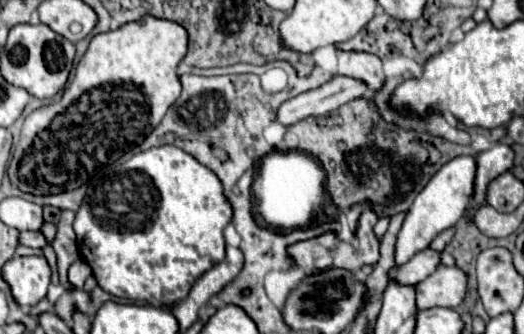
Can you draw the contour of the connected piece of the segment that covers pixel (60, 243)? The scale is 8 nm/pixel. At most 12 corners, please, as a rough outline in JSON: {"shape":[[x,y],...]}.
{"shape":[[61,211],[53,249],[61,285],[69,289],[67,269],[79,257],[73,211]]}

